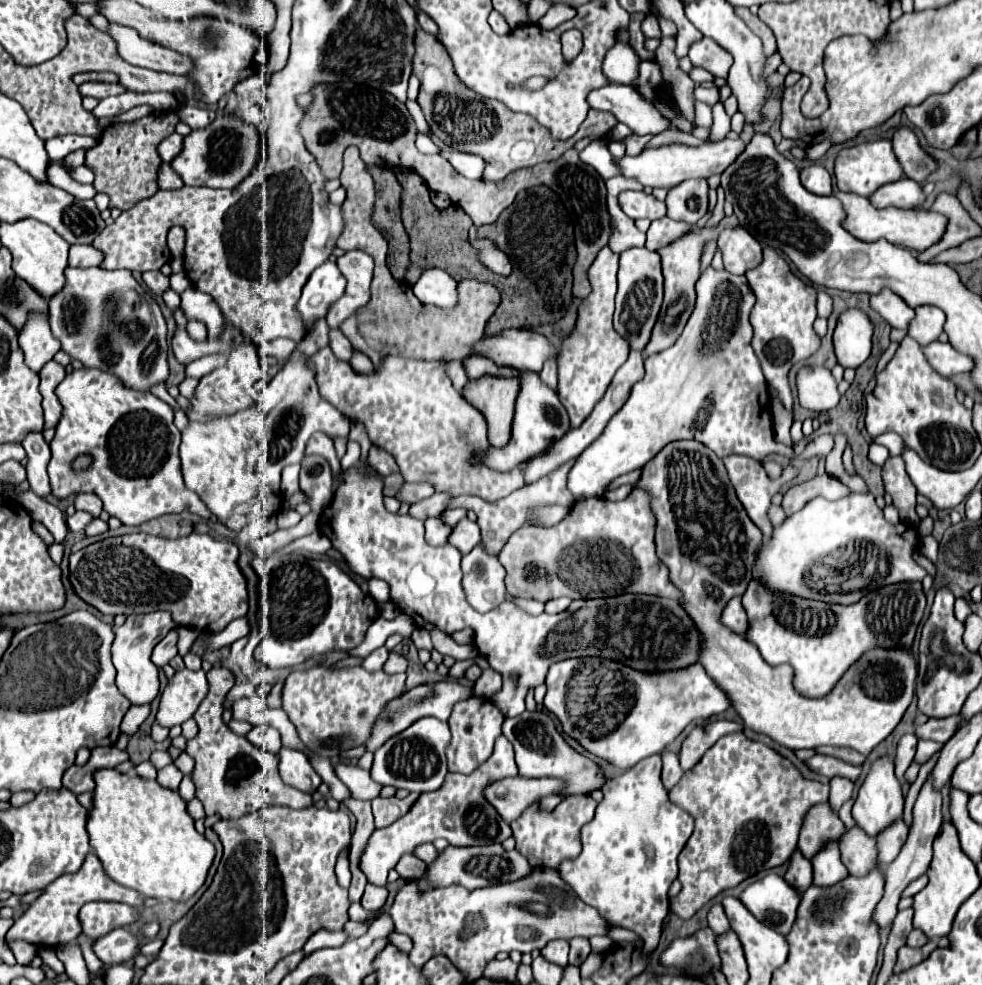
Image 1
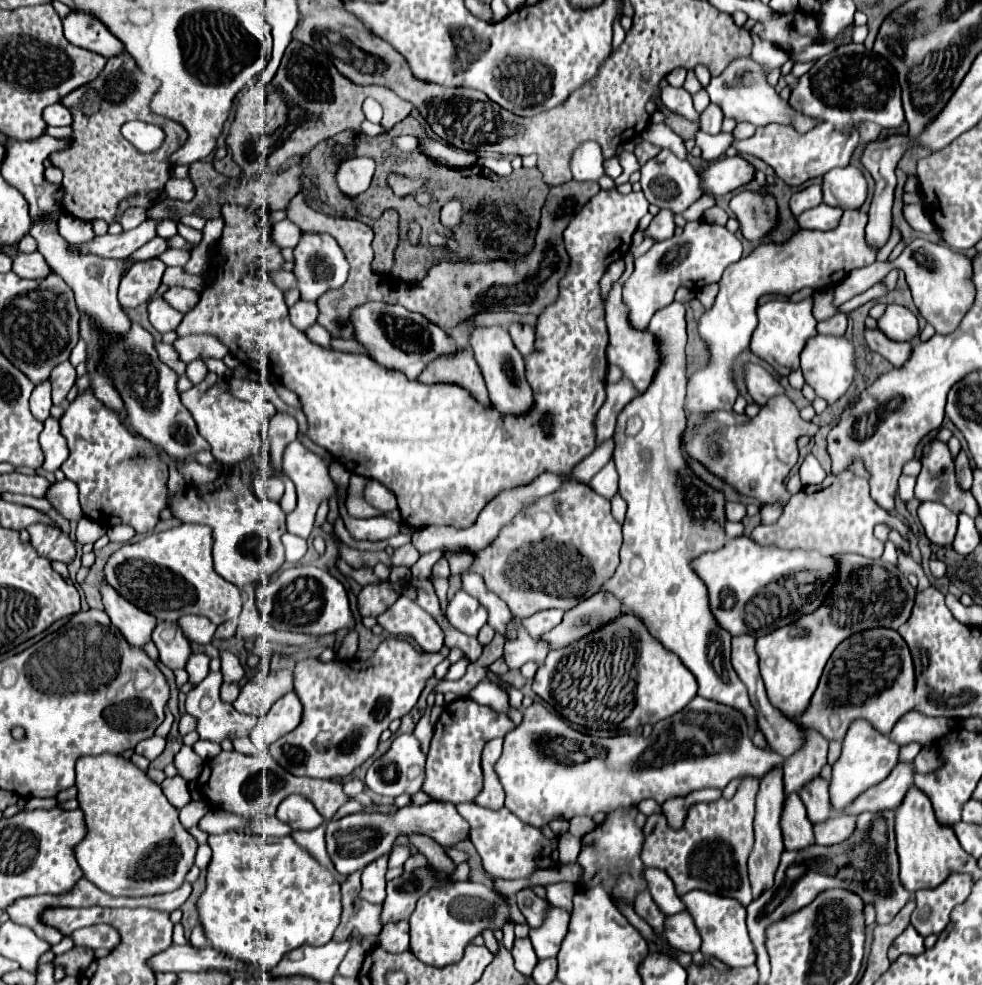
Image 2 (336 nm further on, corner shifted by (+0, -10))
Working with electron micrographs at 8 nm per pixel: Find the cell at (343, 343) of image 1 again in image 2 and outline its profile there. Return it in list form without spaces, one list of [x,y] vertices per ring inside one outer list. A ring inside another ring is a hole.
[[[298,301],[292,309],[290,309],[290,319],[292,325],[300,331],[306,331],[308,327],[312,327],[318,319],[318,307],[316,303],[306,303],[306,301]]]

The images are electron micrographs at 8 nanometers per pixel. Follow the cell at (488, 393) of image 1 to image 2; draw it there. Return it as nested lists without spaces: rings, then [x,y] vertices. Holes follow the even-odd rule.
[[[464,349],[462,355],[454,355],[454,359],[440,359],[438,363],[426,367],[420,383],[456,383],[464,387],[484,407],[492,405],[488,399],[488,389],[482,371],[470,349]]]

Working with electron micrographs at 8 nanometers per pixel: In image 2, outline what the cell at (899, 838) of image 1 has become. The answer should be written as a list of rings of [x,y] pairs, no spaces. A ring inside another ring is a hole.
[[[836,815],[820,825],[814,825],[816,845],[836,845],[850,839],[856,831],[856,819],[856,815]]]

